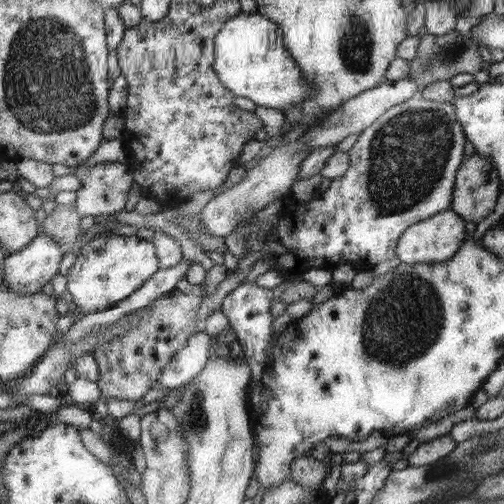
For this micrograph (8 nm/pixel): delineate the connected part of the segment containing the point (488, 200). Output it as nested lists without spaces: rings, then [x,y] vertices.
[[[475,152],[457,172],[452,210],[466,223],[478,224],[494,211],[501,191],[494,161]]]

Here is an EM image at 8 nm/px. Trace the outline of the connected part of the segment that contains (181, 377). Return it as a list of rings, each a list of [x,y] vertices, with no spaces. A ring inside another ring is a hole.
[[[204,329],[194,333],[186,345],[180,348],[172,360],[168,360],[158,382],[161,386],[180,390],[200,373],[214,355],[212,336]]]

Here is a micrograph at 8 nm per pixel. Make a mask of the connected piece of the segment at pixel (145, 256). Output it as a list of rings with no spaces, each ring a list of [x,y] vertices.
[[[98,234],[84,245],[74,266],[66,275],[67,298],[81,315],[102,312],[114,308],[122,300],[129,299],[159,270],[156,246],[146,234],[115,236]]]

